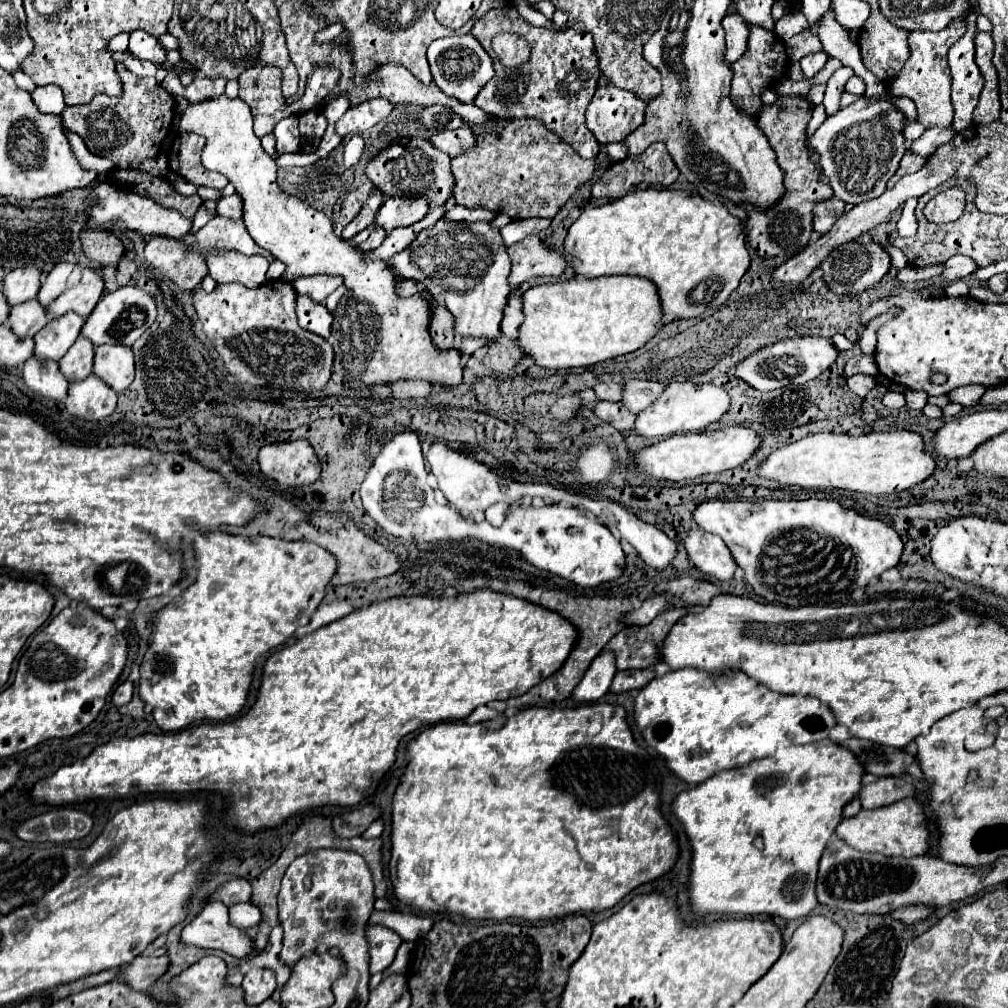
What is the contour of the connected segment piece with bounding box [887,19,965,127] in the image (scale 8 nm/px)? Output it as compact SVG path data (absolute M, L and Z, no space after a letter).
M959 19L941 31L911 31L909 47L911 57L907 59L905 67L895 75L889 83L891 95L905 95L917 107L917 121L925 127L933 125L951 125L953 121L953 103L951 103L951 75L947 65L947 51L949 47L965 35L965 23Z

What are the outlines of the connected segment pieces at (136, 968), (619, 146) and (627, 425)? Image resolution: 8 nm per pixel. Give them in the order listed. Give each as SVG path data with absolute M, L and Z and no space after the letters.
M167 955L163 957L135 957L131 965L121 969L121 977L135 989L147 991L159 977L163 977L169 969L171 961Z
M609 143L607 145L607 151L609 151L609 159L615 163L615 161L623 161L627 157L627 147L625 143Z
M599 401L595 405L595 415L609 425L613 425L617 431L629 431L635 425L635 413L631 413L623 403L611 403L611 401Z

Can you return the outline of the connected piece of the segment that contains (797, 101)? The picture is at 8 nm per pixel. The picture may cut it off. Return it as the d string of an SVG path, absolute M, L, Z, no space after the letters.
M779 95L773 105L763 105L763 111L759 111L759 117L757 117L759 127L763 129L773 151L777 153L777 163L785 173L785 187L787 187L785 197L763 213L755 211L755 207L751 205L745 205L749 213L749 221L745 225L747 239L749 239L749 245L763 259L797 255L809 243L809 237L813 231L813 213L811 213L813 205L833 195L831 187L823 181L819 169L811 163L809 149L805 145L805 131L811 119L811 111L813 111L813 105L809 99L795 97L795 95Z

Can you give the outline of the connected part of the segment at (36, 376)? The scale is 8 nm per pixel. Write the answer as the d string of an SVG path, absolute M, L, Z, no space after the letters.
M35 355L27 359L23 365L23 379L27 387L35 393L41 393L43 397L49 397L53 401L63 401L67 397L67 379L59 371L59 363L39 363Z

